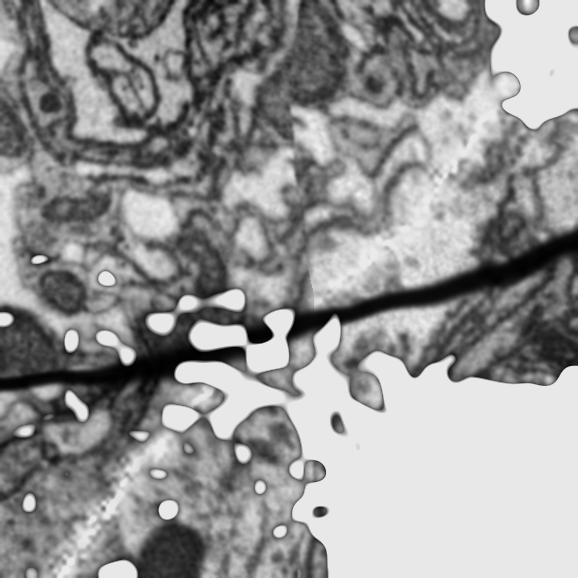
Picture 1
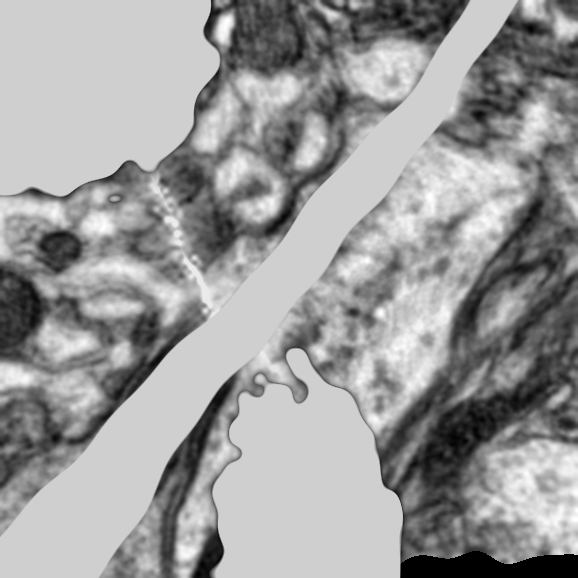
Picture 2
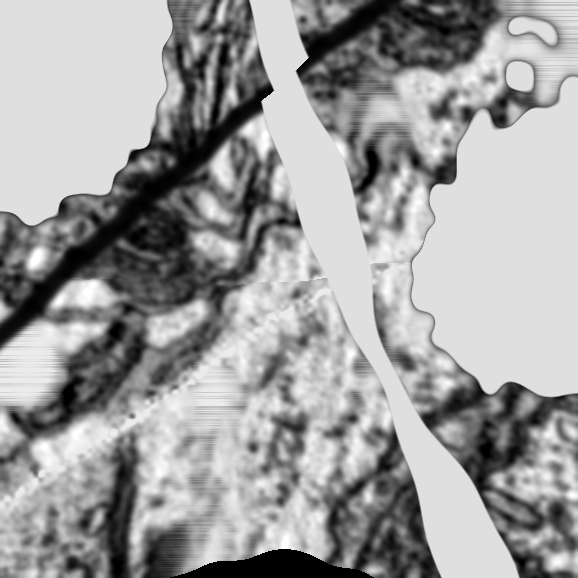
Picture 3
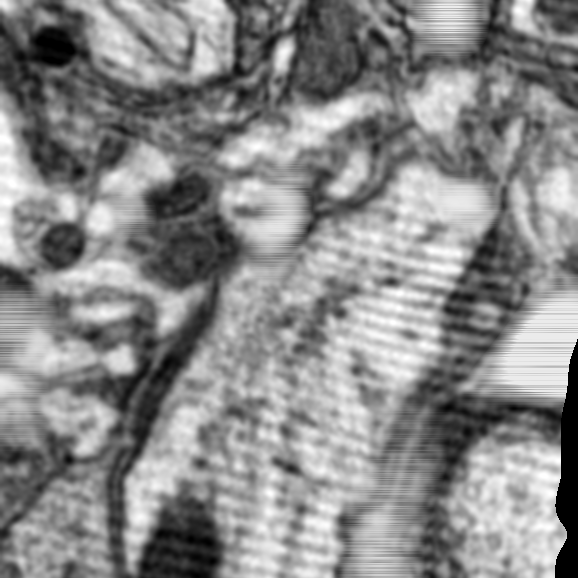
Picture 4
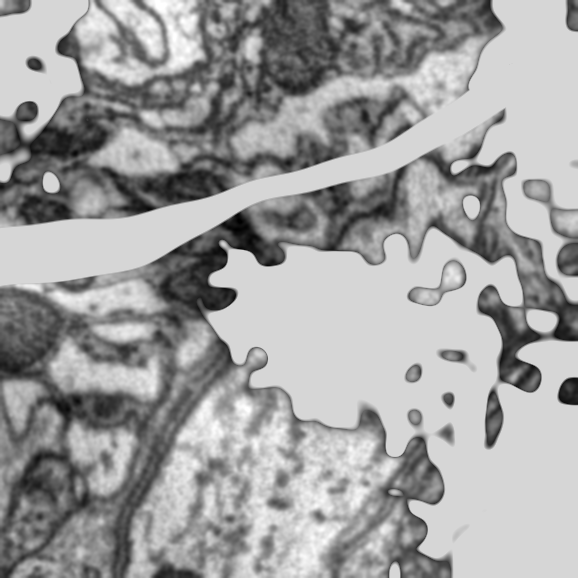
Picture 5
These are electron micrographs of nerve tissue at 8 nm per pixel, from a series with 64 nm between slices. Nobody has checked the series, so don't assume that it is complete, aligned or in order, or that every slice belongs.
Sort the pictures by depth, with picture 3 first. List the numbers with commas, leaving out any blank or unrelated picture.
3, 1, 5, 4, 2

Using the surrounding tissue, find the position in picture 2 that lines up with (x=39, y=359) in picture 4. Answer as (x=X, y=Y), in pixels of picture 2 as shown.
(x=51, y=355)

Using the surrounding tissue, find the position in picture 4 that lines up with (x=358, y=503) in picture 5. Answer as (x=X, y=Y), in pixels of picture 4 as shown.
(x=359, y=476)

